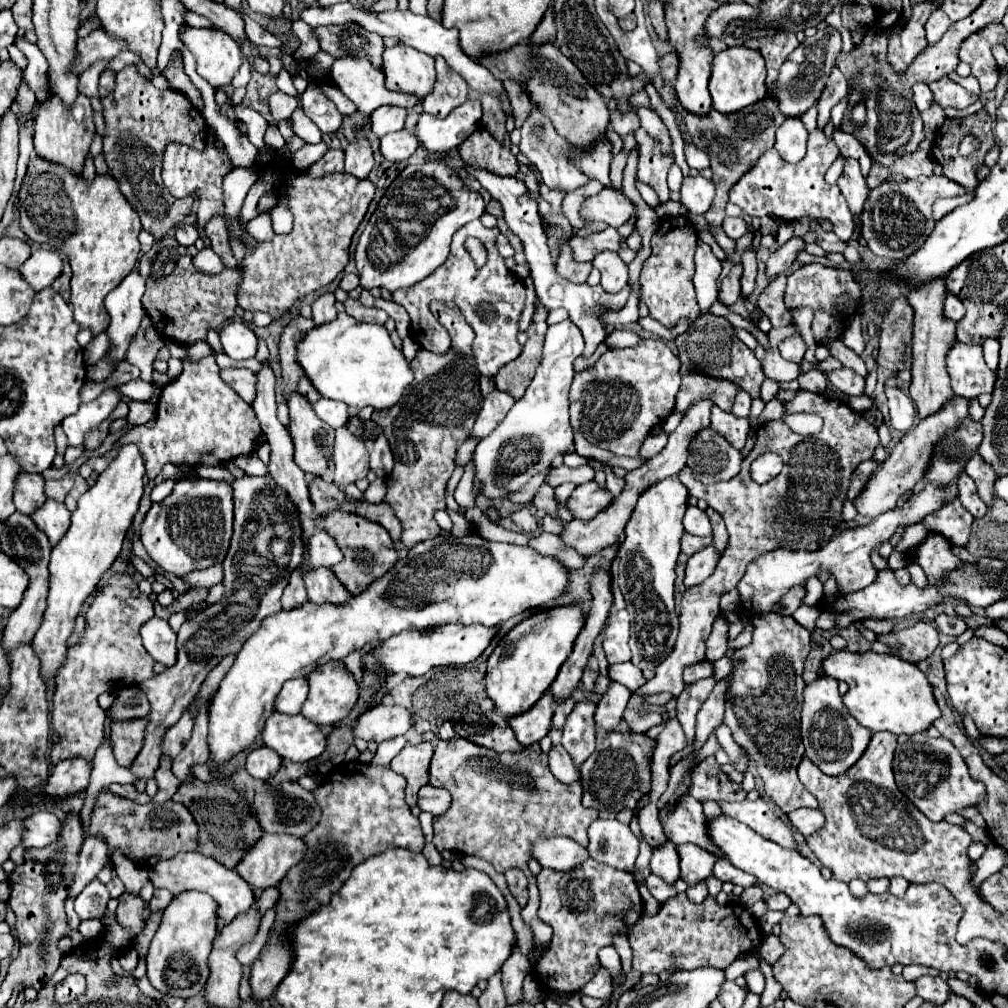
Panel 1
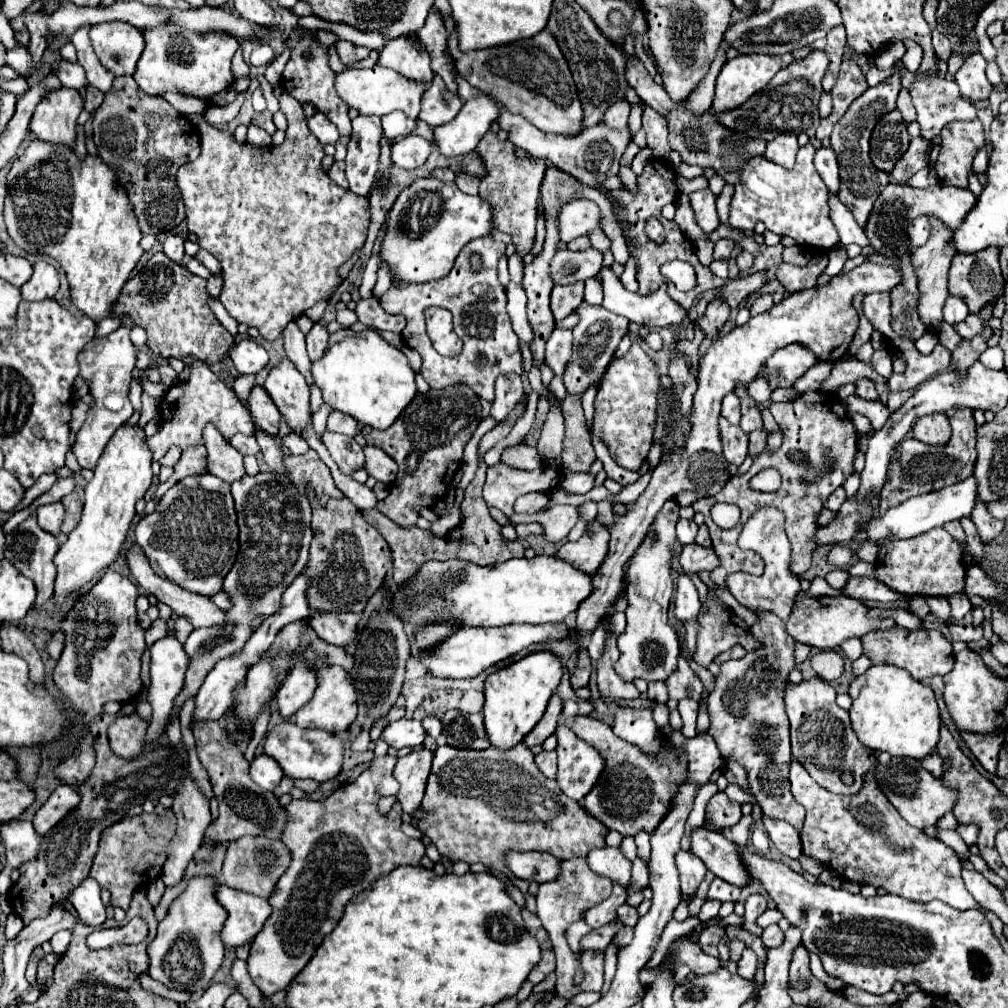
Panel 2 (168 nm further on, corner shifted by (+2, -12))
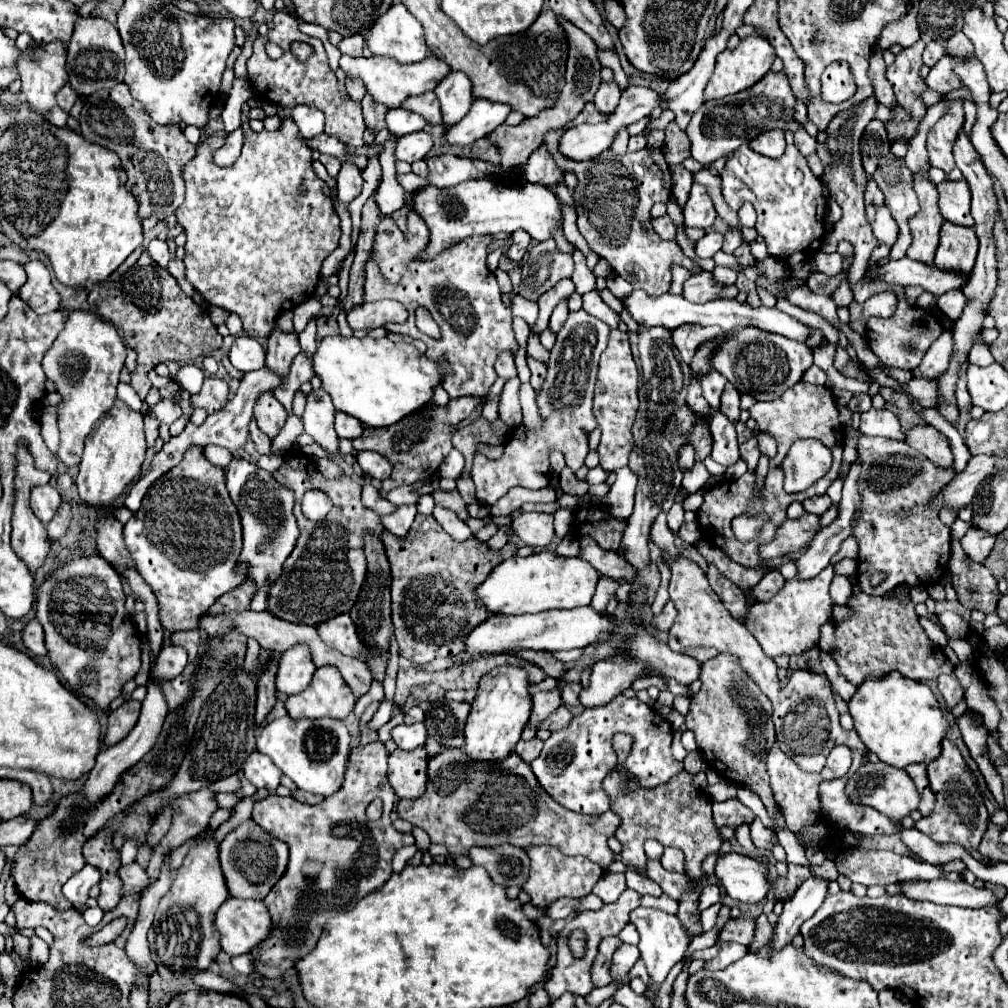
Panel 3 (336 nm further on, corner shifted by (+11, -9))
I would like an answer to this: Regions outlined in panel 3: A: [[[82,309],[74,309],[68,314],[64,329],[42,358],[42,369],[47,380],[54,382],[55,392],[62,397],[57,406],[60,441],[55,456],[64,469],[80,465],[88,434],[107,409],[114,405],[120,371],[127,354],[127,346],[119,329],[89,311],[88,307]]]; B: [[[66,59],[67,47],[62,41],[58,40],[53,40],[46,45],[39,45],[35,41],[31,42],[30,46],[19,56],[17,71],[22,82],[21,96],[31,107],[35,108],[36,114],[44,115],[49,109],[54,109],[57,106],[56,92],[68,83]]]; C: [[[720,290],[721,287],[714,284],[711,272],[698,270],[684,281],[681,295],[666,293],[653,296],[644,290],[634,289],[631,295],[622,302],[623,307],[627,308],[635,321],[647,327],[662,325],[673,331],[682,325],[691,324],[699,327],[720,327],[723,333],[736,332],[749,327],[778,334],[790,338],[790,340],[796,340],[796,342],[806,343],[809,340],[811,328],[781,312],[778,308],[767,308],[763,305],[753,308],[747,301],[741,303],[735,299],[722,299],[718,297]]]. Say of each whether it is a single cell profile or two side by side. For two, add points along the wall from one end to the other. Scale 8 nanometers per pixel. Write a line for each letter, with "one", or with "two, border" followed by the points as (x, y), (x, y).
A: one
B: one
C: two, border (680, 295), (689, 301), (697, 303), (704, 303), (709, 299), (718, 297)

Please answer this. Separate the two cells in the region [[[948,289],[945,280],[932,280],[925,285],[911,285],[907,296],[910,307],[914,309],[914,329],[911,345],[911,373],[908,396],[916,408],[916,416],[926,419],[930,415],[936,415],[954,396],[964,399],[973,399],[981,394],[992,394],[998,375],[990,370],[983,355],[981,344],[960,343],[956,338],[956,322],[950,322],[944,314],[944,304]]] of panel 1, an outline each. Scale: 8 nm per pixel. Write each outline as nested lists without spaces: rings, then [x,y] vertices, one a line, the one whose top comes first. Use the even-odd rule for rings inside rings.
[[[932,280],[925,285],[911,285],[907,296],[910,307],[914,309],[914,329],[911,345],[911,373],[908,396],[916,408],[916,416],[926,419],[936,415],[954,398],[950,378],[946,370],[946,355],[957,341],[956,322],[950,322],[944,314],[944,304],[948,289],[945,280]]]
[[[959,341],[953,343],[946,355],[946,370],[954,396],[968,400],[977,398],[983,393],[992,394],[998,378],[996,371],[990,370],[986,365],[981,344],[966,344]]]

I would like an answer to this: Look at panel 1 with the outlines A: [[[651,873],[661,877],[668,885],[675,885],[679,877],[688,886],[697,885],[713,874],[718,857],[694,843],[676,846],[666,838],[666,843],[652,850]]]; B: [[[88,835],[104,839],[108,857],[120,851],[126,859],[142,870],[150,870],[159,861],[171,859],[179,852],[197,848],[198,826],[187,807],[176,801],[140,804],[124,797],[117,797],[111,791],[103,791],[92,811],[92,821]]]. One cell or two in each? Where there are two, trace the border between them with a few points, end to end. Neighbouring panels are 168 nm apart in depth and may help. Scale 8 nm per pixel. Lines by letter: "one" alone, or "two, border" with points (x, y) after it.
A: two, border (677, 846), (679, 861), (680, 876)
B: one

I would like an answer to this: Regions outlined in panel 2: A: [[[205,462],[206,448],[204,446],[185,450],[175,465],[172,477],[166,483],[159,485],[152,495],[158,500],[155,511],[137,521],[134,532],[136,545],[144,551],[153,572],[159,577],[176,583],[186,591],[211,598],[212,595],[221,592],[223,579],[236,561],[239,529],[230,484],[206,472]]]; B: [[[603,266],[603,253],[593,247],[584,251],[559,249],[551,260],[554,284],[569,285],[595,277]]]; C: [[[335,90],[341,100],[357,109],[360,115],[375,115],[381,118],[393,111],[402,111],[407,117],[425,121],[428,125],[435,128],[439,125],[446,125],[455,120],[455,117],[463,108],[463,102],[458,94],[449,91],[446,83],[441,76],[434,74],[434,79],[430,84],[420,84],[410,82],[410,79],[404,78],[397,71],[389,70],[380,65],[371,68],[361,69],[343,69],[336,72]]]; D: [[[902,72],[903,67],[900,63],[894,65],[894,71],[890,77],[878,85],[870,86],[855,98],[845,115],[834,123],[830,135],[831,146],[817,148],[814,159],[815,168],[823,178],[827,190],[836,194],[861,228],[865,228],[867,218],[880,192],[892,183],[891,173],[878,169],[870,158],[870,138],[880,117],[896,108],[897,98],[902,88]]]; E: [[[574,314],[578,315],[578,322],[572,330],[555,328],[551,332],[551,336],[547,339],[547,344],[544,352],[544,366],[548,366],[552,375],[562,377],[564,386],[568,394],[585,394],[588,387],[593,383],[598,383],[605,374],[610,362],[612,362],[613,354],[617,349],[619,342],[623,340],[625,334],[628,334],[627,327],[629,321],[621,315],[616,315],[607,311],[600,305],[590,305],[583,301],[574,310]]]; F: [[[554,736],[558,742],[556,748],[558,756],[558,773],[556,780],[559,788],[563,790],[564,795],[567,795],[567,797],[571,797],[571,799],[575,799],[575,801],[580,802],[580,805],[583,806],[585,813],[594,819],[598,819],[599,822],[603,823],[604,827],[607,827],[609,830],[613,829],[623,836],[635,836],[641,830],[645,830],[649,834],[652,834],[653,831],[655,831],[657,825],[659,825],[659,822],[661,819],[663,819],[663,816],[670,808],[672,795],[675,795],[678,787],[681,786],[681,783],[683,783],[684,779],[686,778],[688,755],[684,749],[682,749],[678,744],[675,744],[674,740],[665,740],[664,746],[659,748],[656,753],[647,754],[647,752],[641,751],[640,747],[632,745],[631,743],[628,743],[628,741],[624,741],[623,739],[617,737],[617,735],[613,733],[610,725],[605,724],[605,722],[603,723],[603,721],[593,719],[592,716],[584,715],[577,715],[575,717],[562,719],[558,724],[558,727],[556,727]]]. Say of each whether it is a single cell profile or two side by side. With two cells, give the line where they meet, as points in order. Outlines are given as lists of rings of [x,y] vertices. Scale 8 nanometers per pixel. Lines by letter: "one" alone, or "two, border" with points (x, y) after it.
A: two, border (205, 472), (198, 475), (184, 476), (175, 482), (158, 500)
B: one
C: two, border (429, 84), (419, 99), (418, 117)
D: two, border (830, 146), (836, 154), (839, 167), (839, 188), (837, 194)
E: two, border (572, 330), (572, 350), (570, 358), (566, 363), (563, 378)
F: two, border (562, 719), (563, 723), (588, 742), (603, 760), (602, 771), (596, 782), (580, 802)

